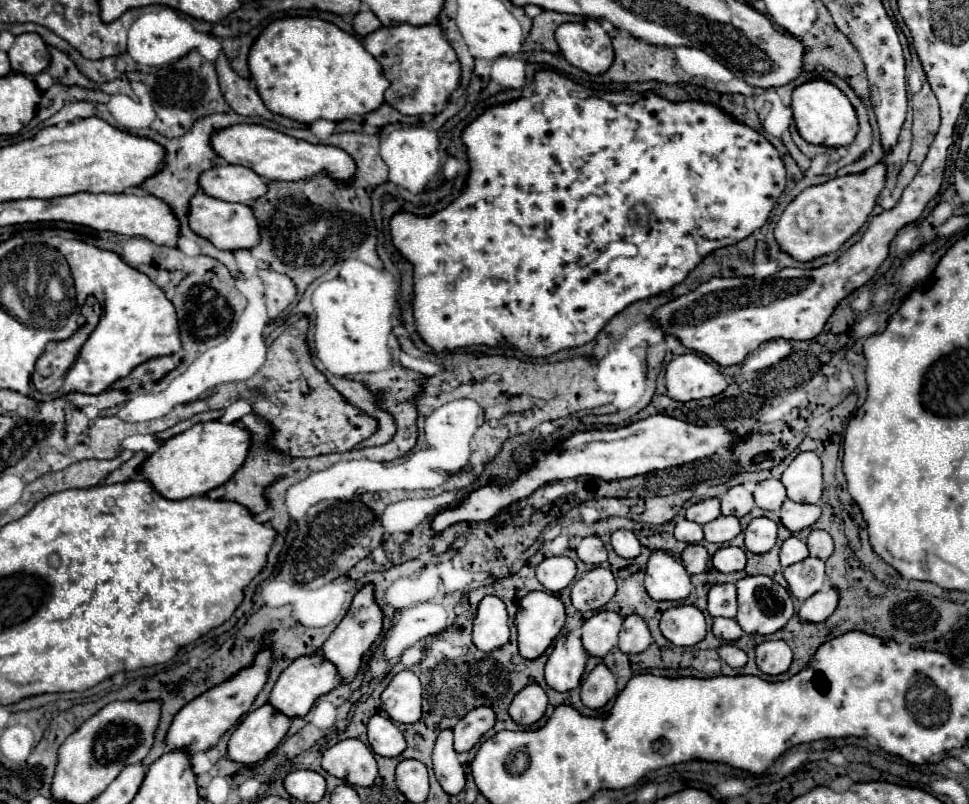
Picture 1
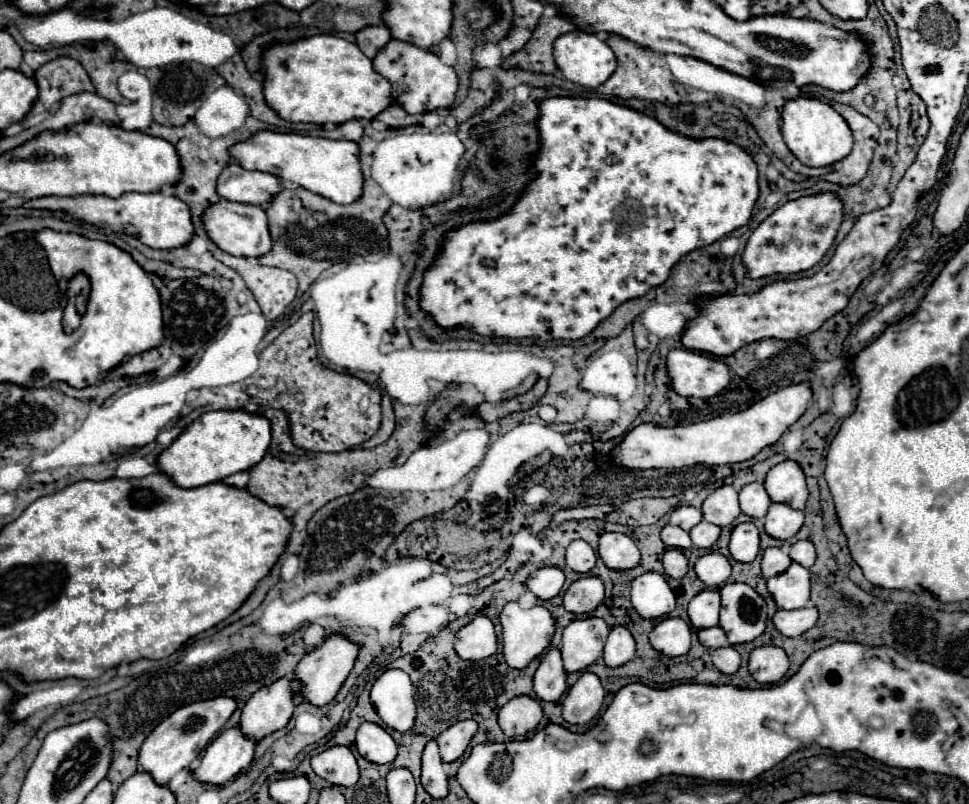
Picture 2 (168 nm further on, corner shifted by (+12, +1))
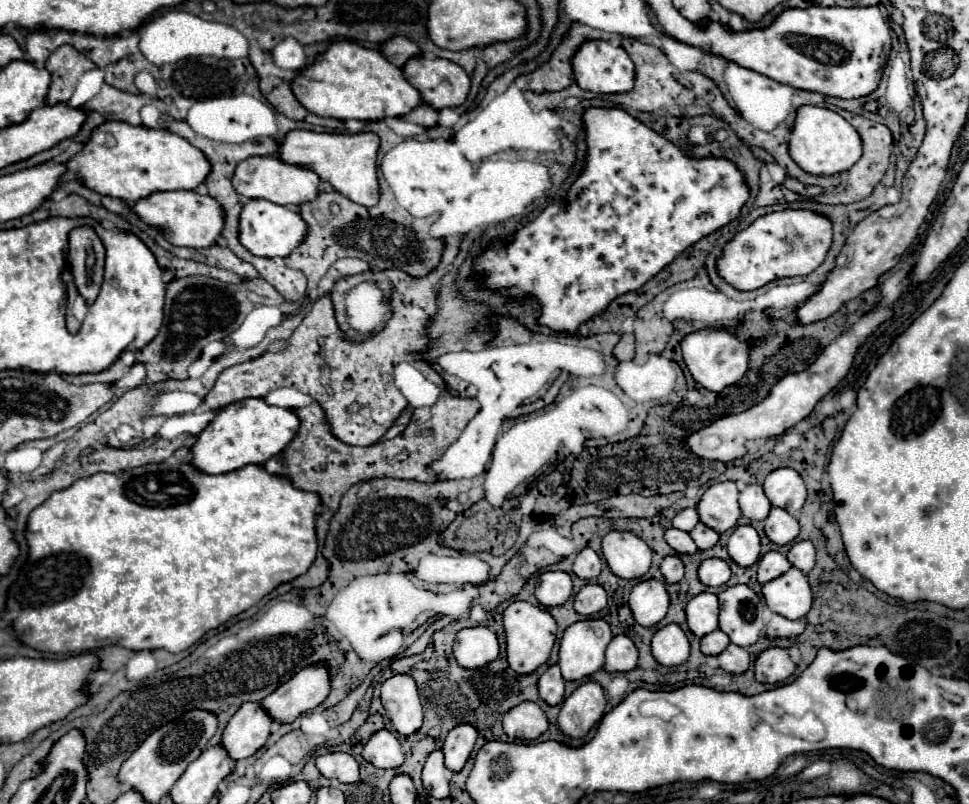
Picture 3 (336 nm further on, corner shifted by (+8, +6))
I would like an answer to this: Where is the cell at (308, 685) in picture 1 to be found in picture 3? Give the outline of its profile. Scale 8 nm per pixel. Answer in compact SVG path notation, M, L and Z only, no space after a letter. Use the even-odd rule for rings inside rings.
M244 702L228 722L222 734L222 746L232 760L242 760L256 754L268 740L276 720L262 708L262 702Z

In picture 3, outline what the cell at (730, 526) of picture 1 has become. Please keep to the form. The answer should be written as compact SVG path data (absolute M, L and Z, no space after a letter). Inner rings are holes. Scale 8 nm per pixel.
M698 522L690 534L692 534L692 540L696 542L696 546L698 546L700 550L712 548L712 546L718 542L718 538L720 538L720 534L718 534L716 530L708 528L708 526L702 524L702 522Z

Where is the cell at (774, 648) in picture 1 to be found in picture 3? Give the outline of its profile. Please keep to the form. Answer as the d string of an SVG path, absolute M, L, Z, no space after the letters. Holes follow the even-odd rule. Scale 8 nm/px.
M766 648L758 654L754 662L756 680L764 684L776 684L786 680L788 676L792 676L794 668L796 666L784 648Z

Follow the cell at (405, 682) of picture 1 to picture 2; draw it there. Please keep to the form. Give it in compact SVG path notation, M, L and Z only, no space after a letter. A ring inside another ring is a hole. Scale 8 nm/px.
M390 669L382 673L372 685L370 701L388 727L400 733L412 729L416 719L416 703L414 687L408 673L400 669Z

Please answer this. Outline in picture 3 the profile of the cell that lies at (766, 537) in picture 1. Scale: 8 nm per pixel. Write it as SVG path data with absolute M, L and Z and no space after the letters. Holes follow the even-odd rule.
M736 526L728 540L728 554L738 566L752 566L760 556L760 536L752 526Z

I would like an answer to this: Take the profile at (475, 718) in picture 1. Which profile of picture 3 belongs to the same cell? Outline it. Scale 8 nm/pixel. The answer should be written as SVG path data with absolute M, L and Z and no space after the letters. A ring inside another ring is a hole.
M460 724L448 732L444 746L442 746L442 752L446 756L446 766L450 770L454 770L454 772L462 770L462 766L470 758L476 736L478 736L478 732L472 724Z

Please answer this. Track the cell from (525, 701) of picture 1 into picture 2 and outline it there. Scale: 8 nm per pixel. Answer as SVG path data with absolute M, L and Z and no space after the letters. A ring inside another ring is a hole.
M520 695L508 701L498 713L500 729L510 739L534 731L540 721L542 721L542 707L536 699L528 695Z

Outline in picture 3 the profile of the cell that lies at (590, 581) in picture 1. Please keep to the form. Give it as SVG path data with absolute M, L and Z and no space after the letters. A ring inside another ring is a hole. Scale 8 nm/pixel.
M586 584L574 596L574 610L582 616L592 616L606 606L606 590L600 584Z

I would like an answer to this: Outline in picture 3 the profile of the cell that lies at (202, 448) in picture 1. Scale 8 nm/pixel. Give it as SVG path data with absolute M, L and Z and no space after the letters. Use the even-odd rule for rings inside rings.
M246 398L234 402L216 412L212 424L208 424L198 436L194 446L190 448L194 466L204 474L226 474L238 470L246 464L264 464L268 458L282 452L282 448L292 440L300 422L290 408L276 408L264 404L260 398Z

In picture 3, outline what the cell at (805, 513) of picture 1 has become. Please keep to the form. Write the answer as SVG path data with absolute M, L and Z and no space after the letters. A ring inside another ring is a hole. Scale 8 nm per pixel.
M772 508L764 520L764 532L774 544L790 544L800 532L800 522L784 508Z

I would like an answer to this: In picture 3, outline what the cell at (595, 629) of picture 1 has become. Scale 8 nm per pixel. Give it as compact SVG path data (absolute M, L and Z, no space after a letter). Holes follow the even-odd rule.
M588 618L568 626L560 640L560 670L564 680L580 680L604 666L604 652L612 630L602 618Z

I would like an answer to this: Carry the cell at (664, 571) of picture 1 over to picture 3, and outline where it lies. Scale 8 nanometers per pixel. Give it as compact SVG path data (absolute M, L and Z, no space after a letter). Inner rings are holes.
M642 580L630 592L630 610L638 624L654 626L658 624L670 606L670 594L660 580Z

